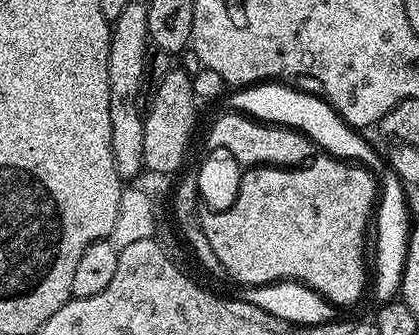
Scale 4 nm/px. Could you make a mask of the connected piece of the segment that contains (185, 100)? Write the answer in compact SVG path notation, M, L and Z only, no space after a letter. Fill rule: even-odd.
M170 68L159 83L151 107L144 114L143 159L144 168L153 173L173 173L182 168L181 160L189 149L193 128L197 125L199 102L193 90L193 78L184 68Z

